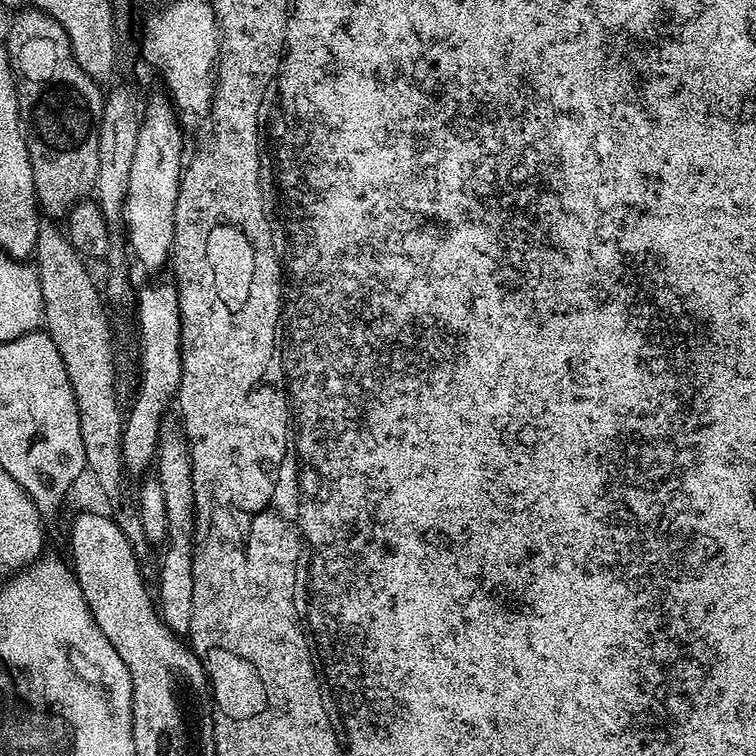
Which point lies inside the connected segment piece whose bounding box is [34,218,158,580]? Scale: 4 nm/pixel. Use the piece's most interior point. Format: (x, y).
(75, 319)

